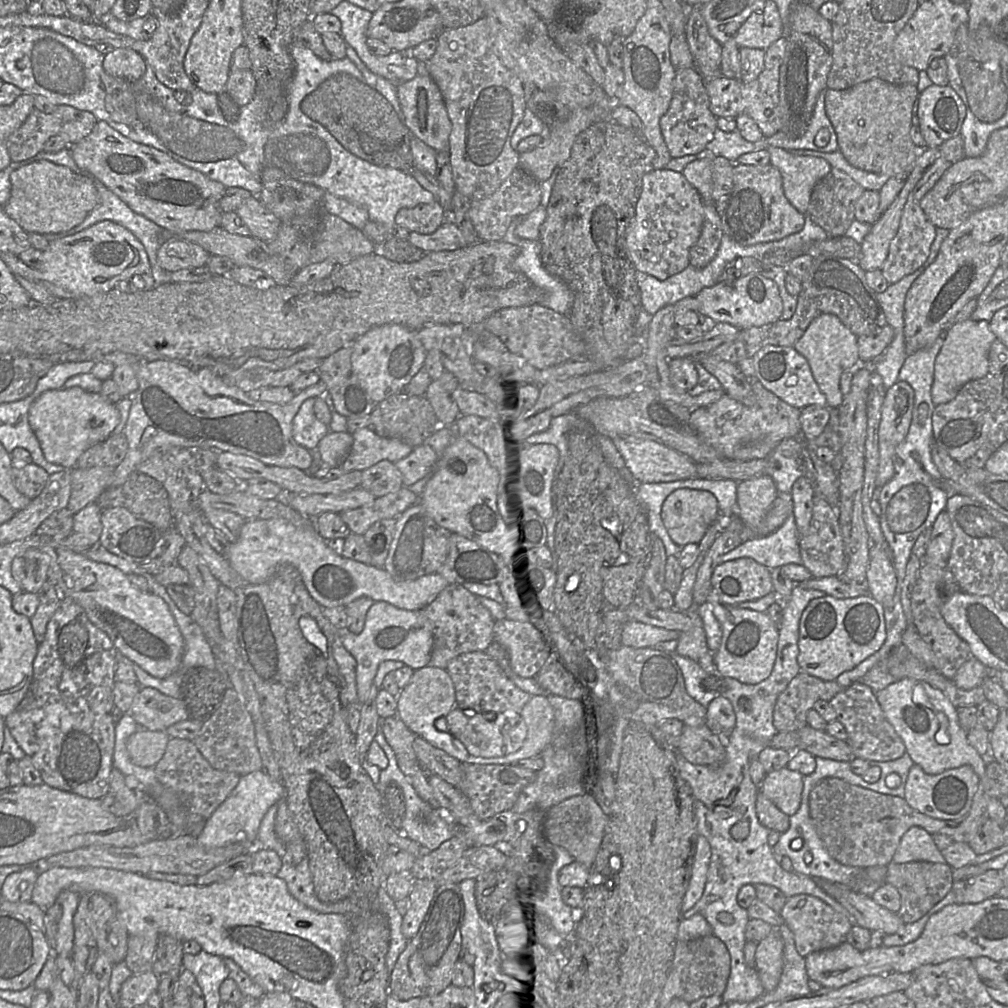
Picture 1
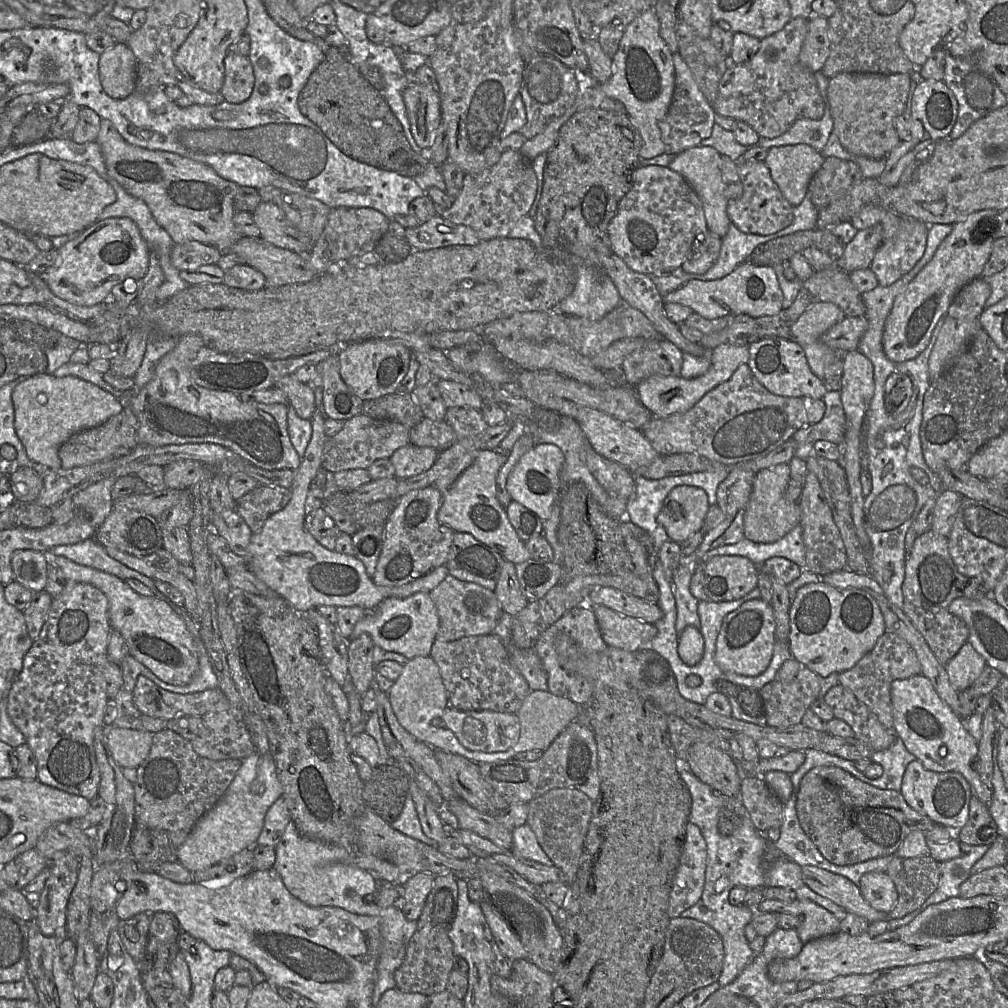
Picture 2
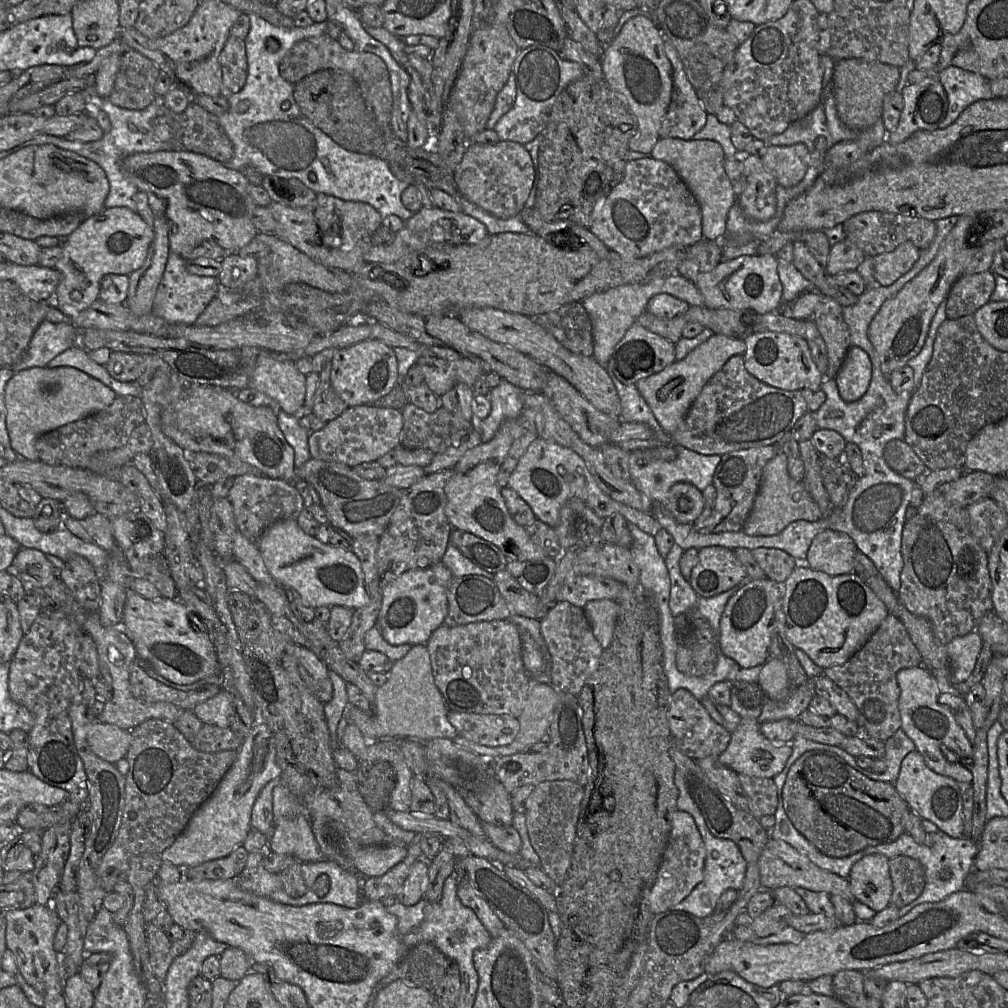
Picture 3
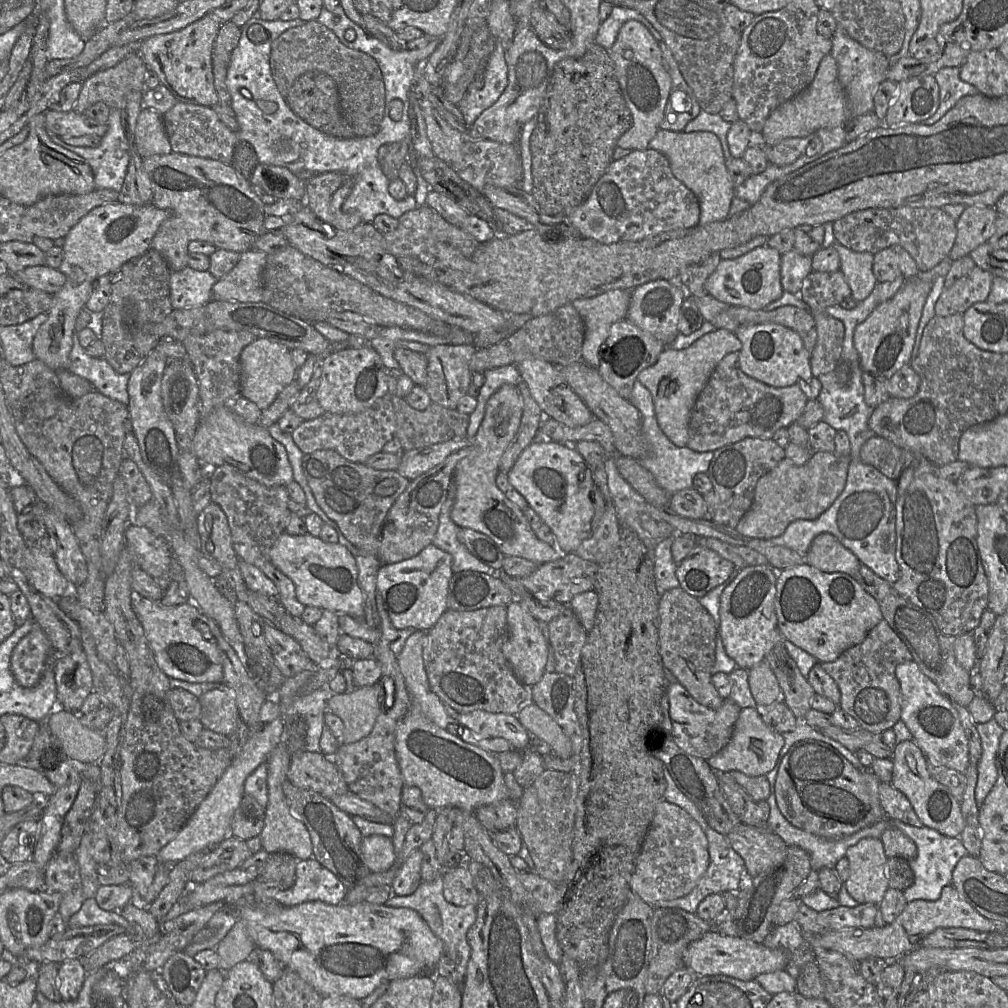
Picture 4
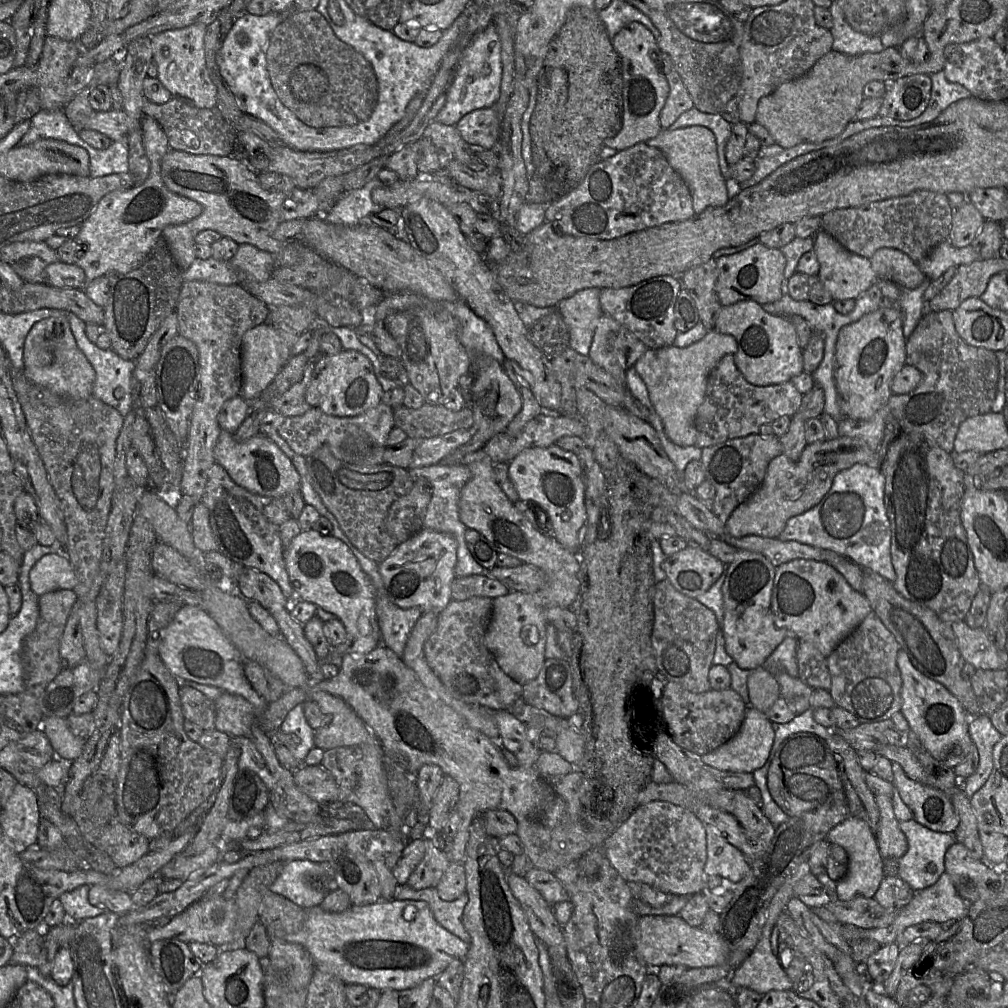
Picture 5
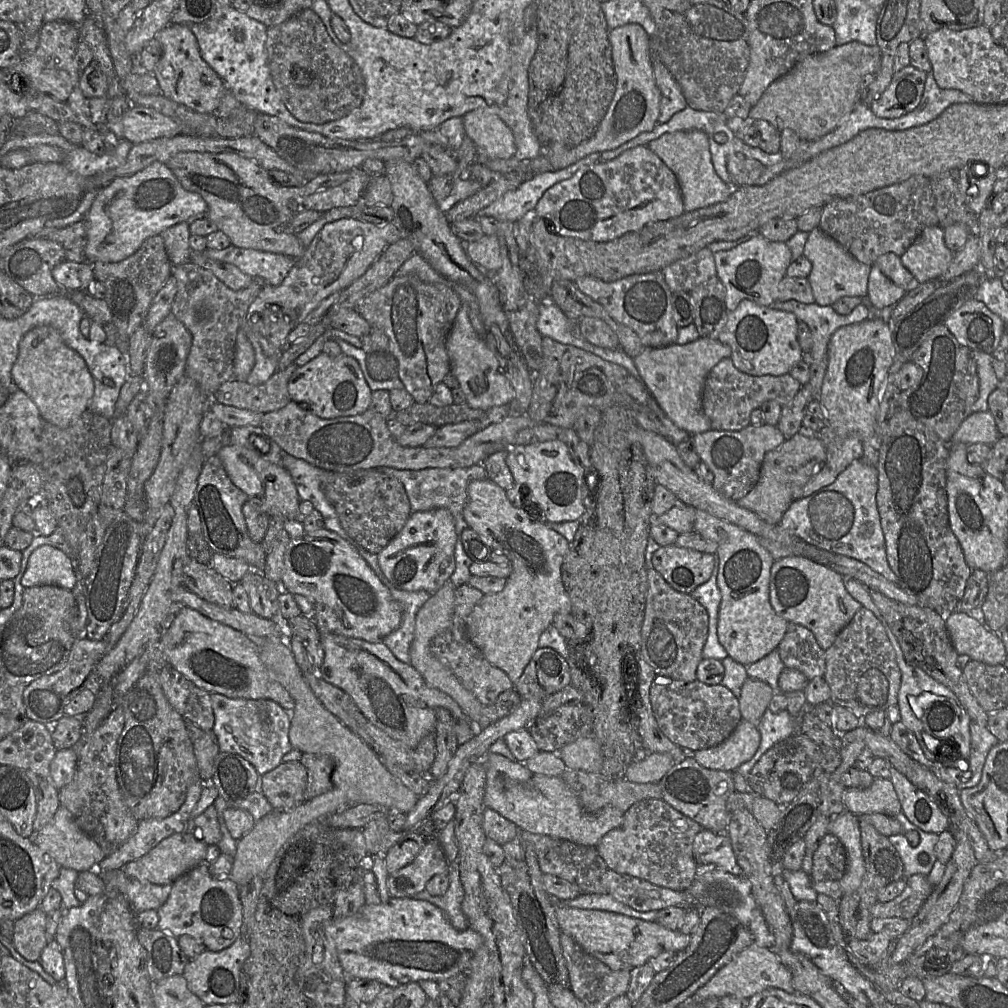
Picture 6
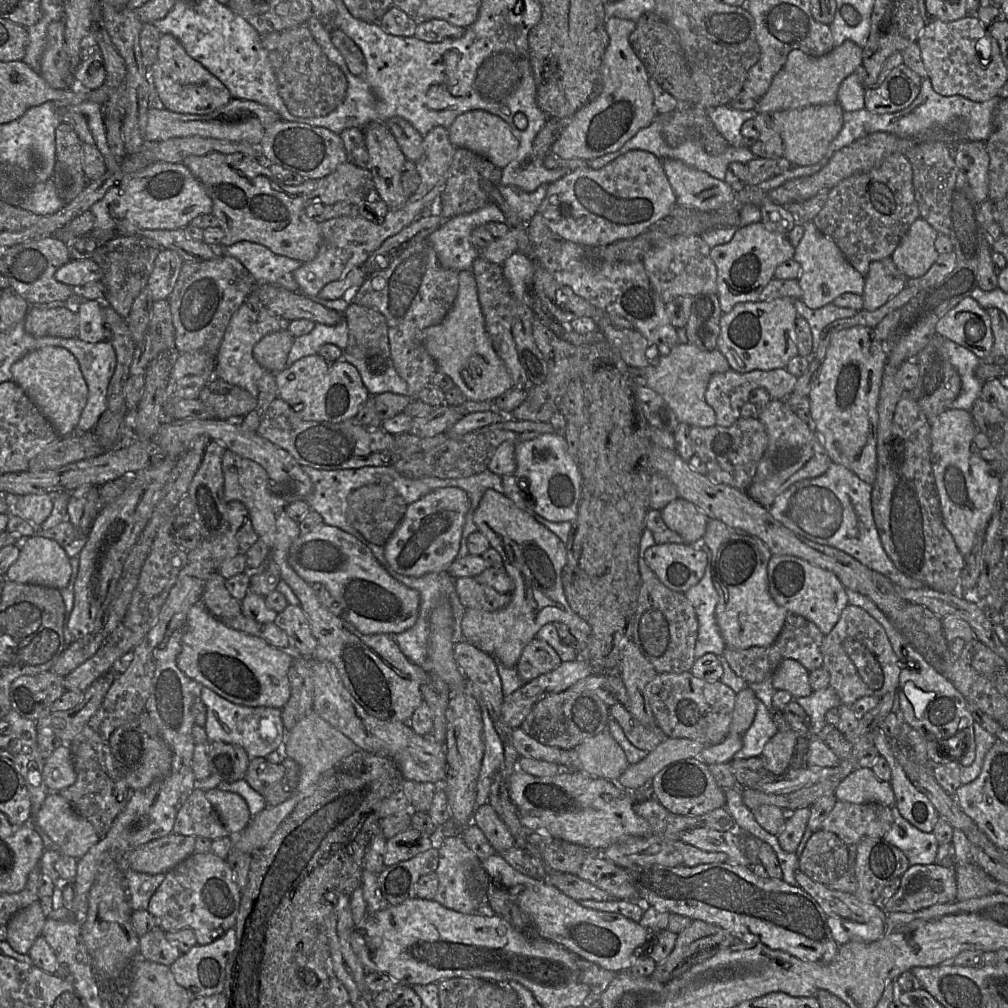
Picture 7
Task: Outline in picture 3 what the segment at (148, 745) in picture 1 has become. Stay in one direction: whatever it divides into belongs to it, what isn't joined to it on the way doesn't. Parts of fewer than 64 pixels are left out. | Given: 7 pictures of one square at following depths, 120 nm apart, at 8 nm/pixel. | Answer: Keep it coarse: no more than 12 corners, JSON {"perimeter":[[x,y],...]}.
{"perimeter":[[99,721],[85,725],[91,751],[113,764],[125,758],[130,731]]}

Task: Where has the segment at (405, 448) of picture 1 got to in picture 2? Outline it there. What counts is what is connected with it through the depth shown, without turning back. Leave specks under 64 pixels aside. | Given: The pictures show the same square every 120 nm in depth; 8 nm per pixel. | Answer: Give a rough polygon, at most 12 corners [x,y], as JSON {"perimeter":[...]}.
{"perimeter":[[363,413],[326,439],[322,469],[367,469],[409,444],[401,423]]}

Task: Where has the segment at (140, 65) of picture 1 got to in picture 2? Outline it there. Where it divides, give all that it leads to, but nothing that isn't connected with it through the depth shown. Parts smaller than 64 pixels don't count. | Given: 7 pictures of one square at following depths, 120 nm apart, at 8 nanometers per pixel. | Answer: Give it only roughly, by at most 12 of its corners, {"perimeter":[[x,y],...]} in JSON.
{"perimeter":[[124,43],[100,54],[99,78],[108,96],[134,92],[137,62]]}

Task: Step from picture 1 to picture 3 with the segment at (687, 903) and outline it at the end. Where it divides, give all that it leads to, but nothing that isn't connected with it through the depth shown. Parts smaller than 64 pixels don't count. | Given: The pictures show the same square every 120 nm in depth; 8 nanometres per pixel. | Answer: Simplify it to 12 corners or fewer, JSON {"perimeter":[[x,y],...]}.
{"perimeter":[[677,810],[657,878],[653,914],[672,910],[703,880],[706,849]]}

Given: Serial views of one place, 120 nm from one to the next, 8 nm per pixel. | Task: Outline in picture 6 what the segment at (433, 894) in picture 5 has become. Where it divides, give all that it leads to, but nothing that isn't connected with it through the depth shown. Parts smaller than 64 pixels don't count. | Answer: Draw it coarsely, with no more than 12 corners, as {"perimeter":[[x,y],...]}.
{"perimeter":[[458,861],[450,862],[449,887],[433,896],[422,891],[411,898],[439,907],[459,931],[468,929],[462,911],[464,888]]}

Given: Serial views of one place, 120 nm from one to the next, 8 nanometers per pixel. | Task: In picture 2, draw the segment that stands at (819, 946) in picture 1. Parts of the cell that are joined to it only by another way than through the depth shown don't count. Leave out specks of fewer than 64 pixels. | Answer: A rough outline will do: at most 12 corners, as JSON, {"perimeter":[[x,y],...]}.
{"perimeter":[[763,899],[756,913],[796,916],[803,944],[840,932],[840,920],[809,900]]}

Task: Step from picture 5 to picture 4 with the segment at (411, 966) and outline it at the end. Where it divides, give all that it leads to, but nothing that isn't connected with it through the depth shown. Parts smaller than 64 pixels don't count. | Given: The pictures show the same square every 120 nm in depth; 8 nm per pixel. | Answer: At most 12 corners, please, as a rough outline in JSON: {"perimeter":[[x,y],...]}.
{"perimeter":[[234,906],[255,946],[322,997],[436,975],[411,908]]}

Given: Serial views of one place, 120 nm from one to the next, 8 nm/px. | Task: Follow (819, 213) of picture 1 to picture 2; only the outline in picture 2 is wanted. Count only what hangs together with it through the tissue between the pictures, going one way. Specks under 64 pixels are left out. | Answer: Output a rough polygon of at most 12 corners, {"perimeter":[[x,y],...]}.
{"perimeter":[[827,157],[810,180],[819,211],[863,177],[855,162]]}

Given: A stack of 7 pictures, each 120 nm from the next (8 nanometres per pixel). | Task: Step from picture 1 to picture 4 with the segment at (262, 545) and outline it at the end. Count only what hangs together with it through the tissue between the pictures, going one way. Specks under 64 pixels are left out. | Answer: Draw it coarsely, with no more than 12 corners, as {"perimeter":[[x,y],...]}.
{"perimeter":[[283,532],[270,559],[305,606],[364,619],[344,545]]}

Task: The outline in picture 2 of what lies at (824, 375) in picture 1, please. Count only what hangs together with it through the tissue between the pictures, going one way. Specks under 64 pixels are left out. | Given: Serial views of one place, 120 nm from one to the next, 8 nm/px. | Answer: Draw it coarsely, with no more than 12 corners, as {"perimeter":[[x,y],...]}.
{"perimeter":[[835,304],[810,305],[790,328],[822,381],[842,353],[821,337],[845,317]]}

